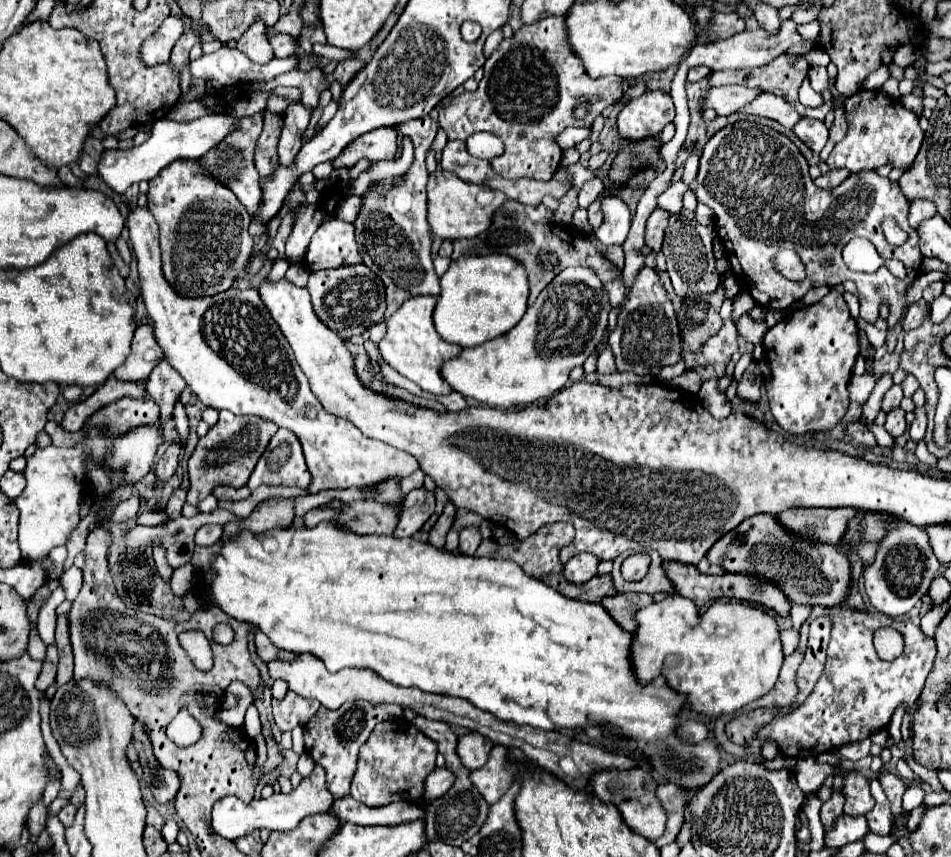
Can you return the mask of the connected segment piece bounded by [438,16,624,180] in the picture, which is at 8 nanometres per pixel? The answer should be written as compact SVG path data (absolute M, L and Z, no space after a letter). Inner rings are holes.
M546 16L546 18L536 20L534 24L524 24L520 30L516 30L516 32L514 32L514 36L510 36L510 38L502 40L502 42L500 42L500 46L492 52L492 56L490 56L490 58L486 60L486 64L484 64L484 78L480 80L478 90L476 90L476 92L462 92L460 96L456 96L456 98L452 98L448 104L444 104L444 106L440 108L438 124L444 128L444 132L446 132L446 136L448 136L450 140L454 140L454 138L458 138L458 140L466 140L466 138L468 138L468 136L472 136L474 132L490 132L490 134L498 136L498 138L504 142L504 154L500 154L500 156L492 158L492 160L490 160L490 164L492 164L492 168L494 168L496 172L500 172L504 178L510 178L510 180L514 180L514 178L550 180L550 178L552 178L552 174L558 170L560 160L562 160L562 148L556 144L556 136L558 136L562 130L570 128L570 126L586 126L586 128L590 128L590 126L592 126L592 122L596 120L596 116L600 116L600 114L604 112L604 108L612 106L616 100L620 100L620 98L622 98L622 92L624 92L624 90L622 90L622 78L620 78L620 76L590 78L590 76L586 74L582 60L574 54L574 50L572 50L570 42L568 42L568 24L566 24L566 16ZM584 100L590 100L590 102L592 102L590 114L588 114L586 118L582 118L582 120L574 120L574 118L572 118L572 110L574 110L580 102L584 102Z

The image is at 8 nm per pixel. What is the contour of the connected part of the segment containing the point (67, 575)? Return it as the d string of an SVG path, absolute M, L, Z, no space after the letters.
M70 566L64 574L62 574L62 584L64 584L64 590L66 590L66 598L68 600L74 600L80 592L80 586L82 586L82 570L78 566Z

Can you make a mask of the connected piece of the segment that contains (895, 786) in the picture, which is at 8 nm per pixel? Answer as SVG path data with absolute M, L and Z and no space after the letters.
M884 772L884 774L880 774L880 784L882 784L888 800L892 802L892 816L898 816L902 812L902 796L908 788L906 782L900 776Z

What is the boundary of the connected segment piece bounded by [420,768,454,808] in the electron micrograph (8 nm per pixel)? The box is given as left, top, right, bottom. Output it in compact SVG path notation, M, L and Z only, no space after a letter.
M434 768L428 774L426 782L424 782L424 796L422 796L420 806L426 808L432 800L446 794L452 784L454 784L454 776L452 776L452 772L448 768Z

